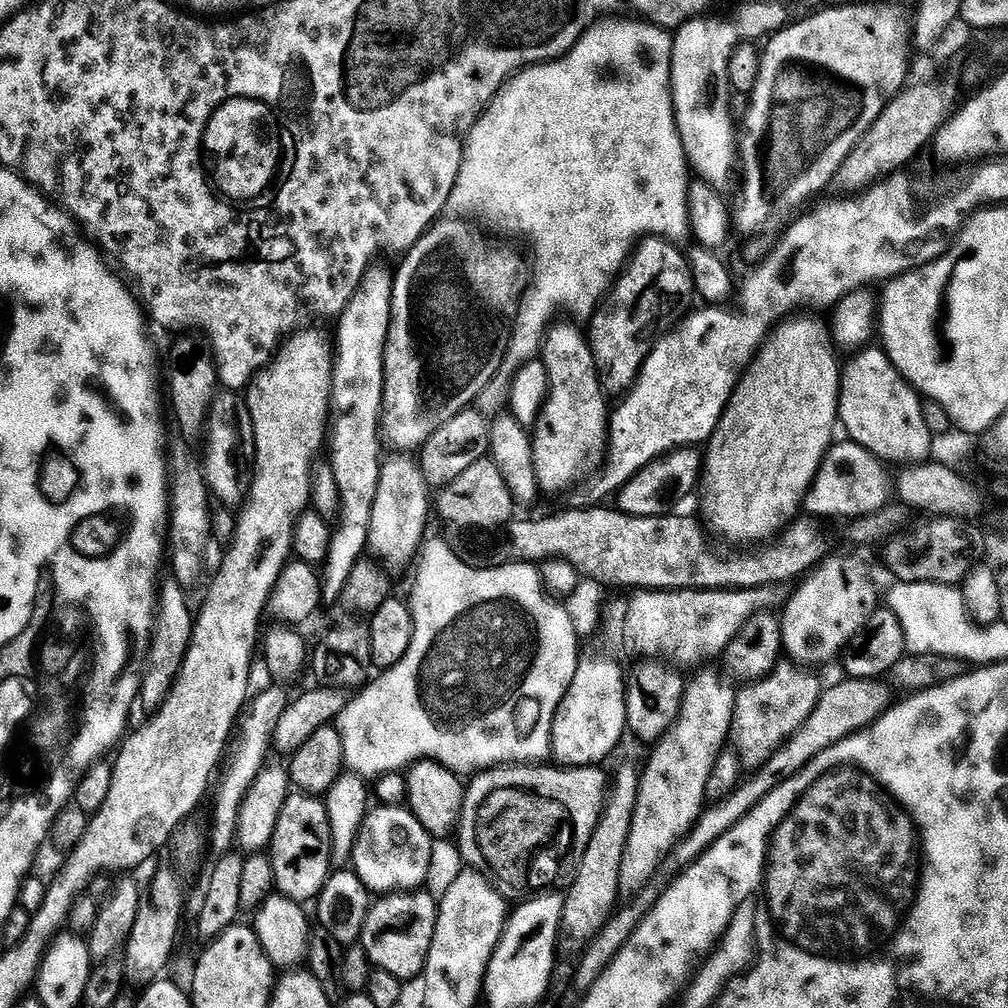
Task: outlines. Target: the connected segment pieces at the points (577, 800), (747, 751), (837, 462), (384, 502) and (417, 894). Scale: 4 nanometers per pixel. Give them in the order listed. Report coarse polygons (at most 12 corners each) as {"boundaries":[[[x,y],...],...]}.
{"boundaries":[[[540,762],[486,768],[471,777],[459,824],[472,828],[484,792],[523,788],[572,820],[572,855],[586,846],[610,780],[596,766]],[[781,662],[736,692],[730,748],[766,764],[815,675]],[[835,443],[805,496],[820,518],[880,512],[895,483],[883,461]],[[419,463],[383,465],[367,551],[381,565],[417,559],[430,489]],[[428,890],[384,894],[359,939],[371,967],[423,977],[440,913]]]}

